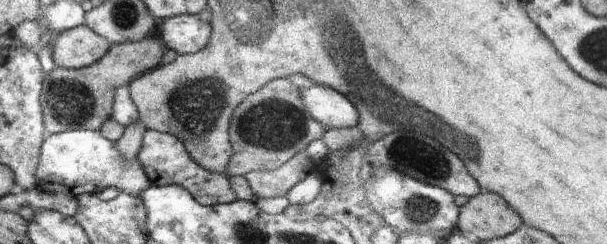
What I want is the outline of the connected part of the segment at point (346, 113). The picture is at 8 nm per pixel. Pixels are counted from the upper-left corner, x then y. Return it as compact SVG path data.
M311 86L305 88L301 94L309 114L329 128L341 128L341 126L353 128L360 121L355 106L345 96L341 96L331 88Z

